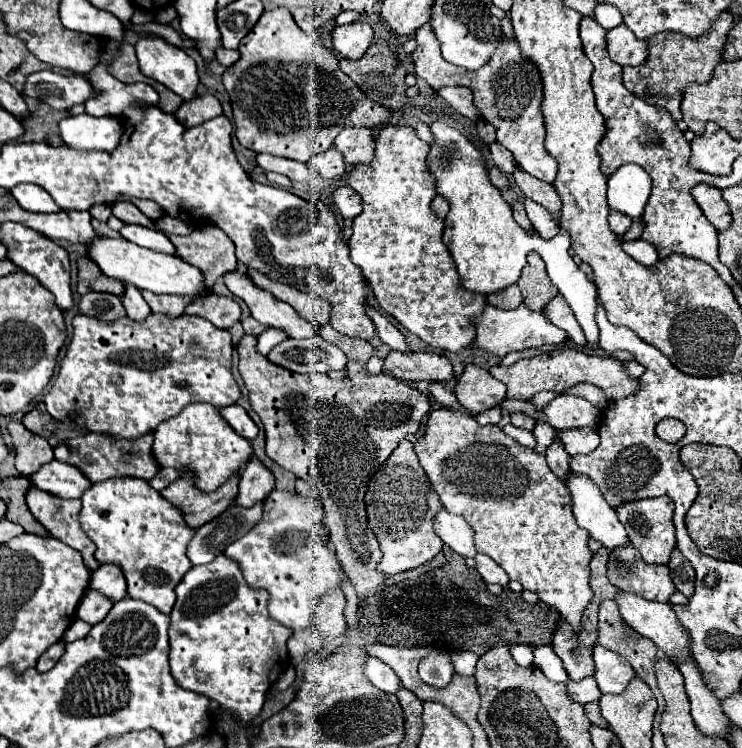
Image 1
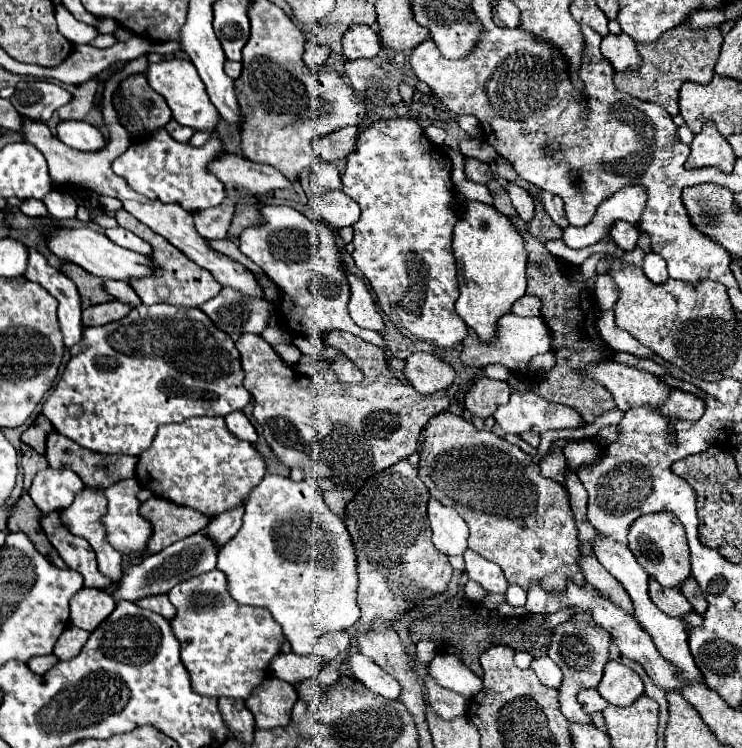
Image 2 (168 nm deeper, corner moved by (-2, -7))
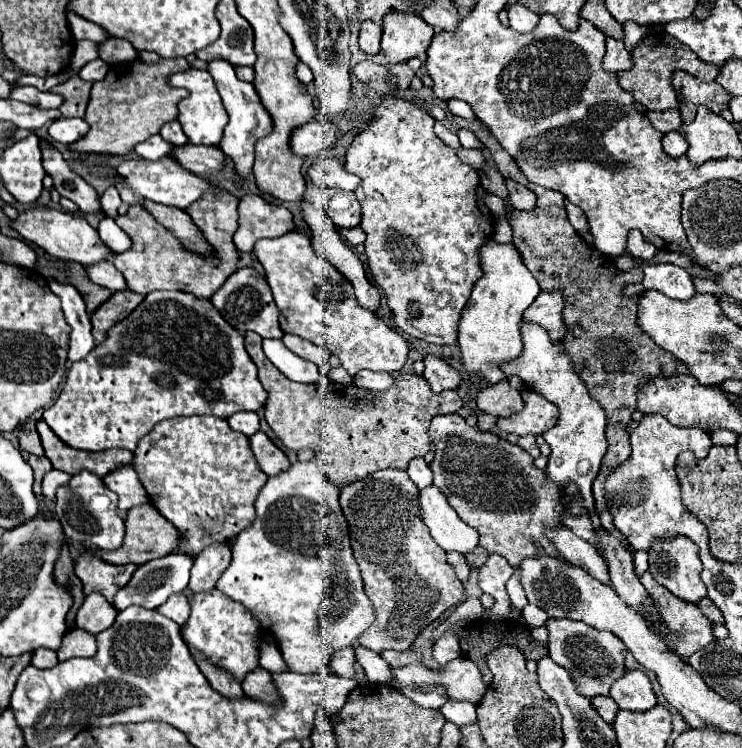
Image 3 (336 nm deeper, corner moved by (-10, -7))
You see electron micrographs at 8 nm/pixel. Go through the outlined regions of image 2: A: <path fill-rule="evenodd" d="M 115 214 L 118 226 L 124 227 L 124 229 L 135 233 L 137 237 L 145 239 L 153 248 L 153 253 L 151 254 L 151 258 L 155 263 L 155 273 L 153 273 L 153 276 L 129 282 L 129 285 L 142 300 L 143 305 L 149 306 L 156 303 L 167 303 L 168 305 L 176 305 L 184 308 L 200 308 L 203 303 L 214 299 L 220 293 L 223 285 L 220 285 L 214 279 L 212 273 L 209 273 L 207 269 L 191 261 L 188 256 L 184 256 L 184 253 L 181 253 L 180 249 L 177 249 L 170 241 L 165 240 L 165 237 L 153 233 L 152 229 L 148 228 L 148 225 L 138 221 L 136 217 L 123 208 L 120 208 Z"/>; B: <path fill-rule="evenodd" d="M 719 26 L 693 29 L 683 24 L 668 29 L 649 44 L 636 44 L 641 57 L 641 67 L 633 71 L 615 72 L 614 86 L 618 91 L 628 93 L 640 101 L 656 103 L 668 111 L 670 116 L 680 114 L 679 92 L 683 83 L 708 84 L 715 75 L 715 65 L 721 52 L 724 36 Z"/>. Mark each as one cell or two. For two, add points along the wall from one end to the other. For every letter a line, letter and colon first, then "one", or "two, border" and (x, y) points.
A: one
B: one

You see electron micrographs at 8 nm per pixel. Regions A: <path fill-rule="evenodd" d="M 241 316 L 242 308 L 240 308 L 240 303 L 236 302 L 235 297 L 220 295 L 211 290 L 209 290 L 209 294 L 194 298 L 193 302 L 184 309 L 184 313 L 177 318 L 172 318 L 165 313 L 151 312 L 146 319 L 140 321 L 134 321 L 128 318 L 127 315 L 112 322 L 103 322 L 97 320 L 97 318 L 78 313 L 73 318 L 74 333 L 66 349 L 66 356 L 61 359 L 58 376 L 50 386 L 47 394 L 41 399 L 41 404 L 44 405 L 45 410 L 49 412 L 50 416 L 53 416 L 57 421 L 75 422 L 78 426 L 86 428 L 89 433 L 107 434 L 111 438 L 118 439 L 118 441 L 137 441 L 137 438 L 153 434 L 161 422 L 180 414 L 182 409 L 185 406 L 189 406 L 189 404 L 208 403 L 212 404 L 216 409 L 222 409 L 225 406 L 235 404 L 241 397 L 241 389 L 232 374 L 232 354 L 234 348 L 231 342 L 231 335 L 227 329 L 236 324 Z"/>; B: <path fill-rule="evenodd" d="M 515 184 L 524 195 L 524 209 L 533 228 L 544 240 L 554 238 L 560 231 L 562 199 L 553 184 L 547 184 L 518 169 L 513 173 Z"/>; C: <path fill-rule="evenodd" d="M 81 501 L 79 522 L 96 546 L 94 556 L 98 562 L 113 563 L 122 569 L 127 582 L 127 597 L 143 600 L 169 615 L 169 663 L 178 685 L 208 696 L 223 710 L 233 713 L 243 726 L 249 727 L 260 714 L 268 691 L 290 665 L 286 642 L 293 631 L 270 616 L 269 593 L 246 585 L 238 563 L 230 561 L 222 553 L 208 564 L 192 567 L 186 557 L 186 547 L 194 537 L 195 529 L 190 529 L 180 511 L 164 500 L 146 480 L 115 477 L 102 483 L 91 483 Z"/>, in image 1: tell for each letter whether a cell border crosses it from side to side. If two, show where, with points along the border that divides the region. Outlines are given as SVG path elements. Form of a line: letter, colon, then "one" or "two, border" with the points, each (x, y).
A: two, border (184, 313), (194, 313), (209, 320), (217, 327), (226, 329)
B: two, border (525, 198), (530, 197), (539, 203), (558, 223)
C: two, border (193, 567), (190, 567), (182, 575), (174, 587), (175, 599), (169, 615)

